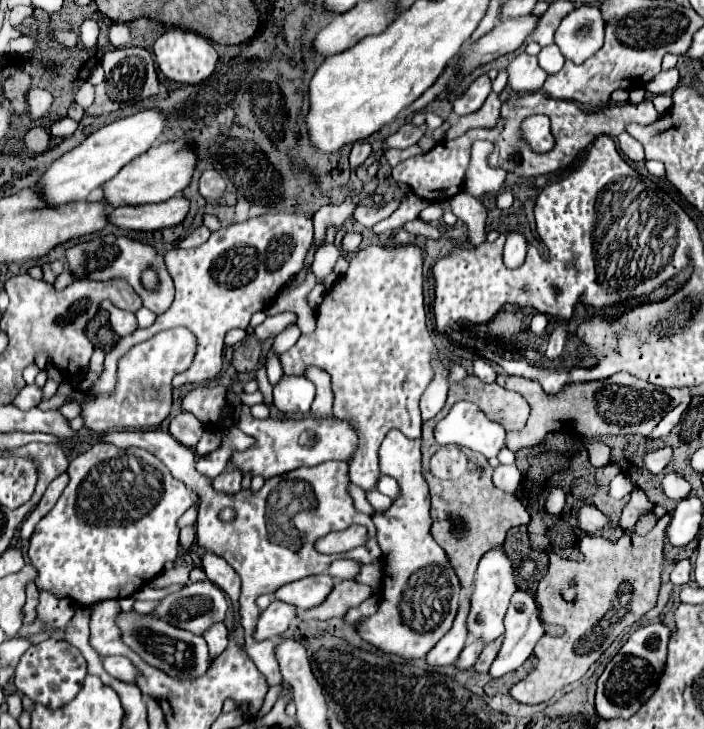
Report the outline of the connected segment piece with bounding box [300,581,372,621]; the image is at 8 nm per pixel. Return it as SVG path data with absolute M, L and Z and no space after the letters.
M340 581L334 585L330 597L318 605L318 609L308 609L300 613L300 619L332 619L332 617L344 617L348 609L360 605L372 595L372 587L356 583L356 581Z

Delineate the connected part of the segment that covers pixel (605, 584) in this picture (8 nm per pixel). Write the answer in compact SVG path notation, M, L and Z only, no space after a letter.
M664 515L658 519L656 527L648 535L636 535L634 531L624 533L616 543L606 541L596 535L584 535L580 541L580 551L588 557L584 557L582 563L564 559L556 553L550 553L550 569L538 583L536 601L540 603L540 619L543 623L562 625L566 627L566 633L562 637L550 637L545 634L542 641L538 641L534 655L538 659L534 671L516 683L510 689L510 695L520 703L542 703L548 701L558 689L566 687L568 683L580 679L588 667L612 645L612 641L632 623L640 621L650 609L656 607L658 591L660 591L660 575L662 575L662 563L664 563L664 535L666 527L670 523L670 515Z

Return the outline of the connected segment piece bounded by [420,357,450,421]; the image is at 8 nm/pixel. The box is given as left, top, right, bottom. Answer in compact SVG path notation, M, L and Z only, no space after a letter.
M442 357L442 361L438 363L436 369L436 377L434 383L428 385L426 393L420 399L420 411L422 411L422 421L430 421L436 417L436 413L440 413L440 409L444 407L446 401L446 393L448 393L448 385L446 385L446 369L448 369L450 361L446 357Z

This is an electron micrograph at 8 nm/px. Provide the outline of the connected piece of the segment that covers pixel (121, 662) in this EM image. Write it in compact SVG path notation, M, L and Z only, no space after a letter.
M108 655L108 657L102 657L102 665L104 665L108 675L112 675L112 677L116 677L120 681L134 683L134 679L136 679L136 669L134 669L134 665L126 657Z

